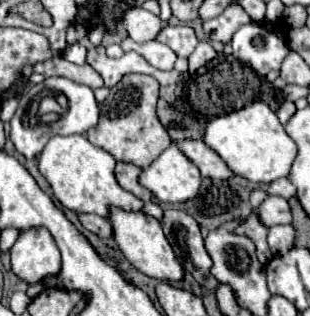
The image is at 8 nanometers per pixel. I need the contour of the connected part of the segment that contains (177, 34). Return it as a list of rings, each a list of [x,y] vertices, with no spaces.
[[[165,25],[155,39],[169,45],[177,53],[177,57],[189,57],[193,53],[195,45],[199,43],[195,37],[195,31],[187,25],[179,25],[179,27]]]

